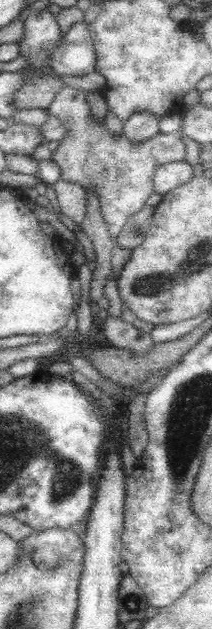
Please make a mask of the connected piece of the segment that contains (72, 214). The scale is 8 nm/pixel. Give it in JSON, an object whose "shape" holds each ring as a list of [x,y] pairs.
{"shape":[[[60,179],[54,183],[54,191],[60,203],[60,212],[79,225],[87,213],[87,192],[76,182],[65,182]]]}

